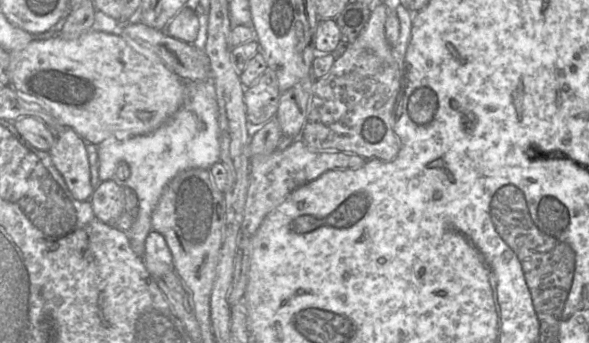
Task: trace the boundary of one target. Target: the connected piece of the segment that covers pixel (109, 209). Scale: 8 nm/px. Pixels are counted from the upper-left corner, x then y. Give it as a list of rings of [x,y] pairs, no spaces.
[[[112,179],[101,182],[94,190],[90,203],[95,216],[114,227],[118,218],[125,212],[123,187]]]

